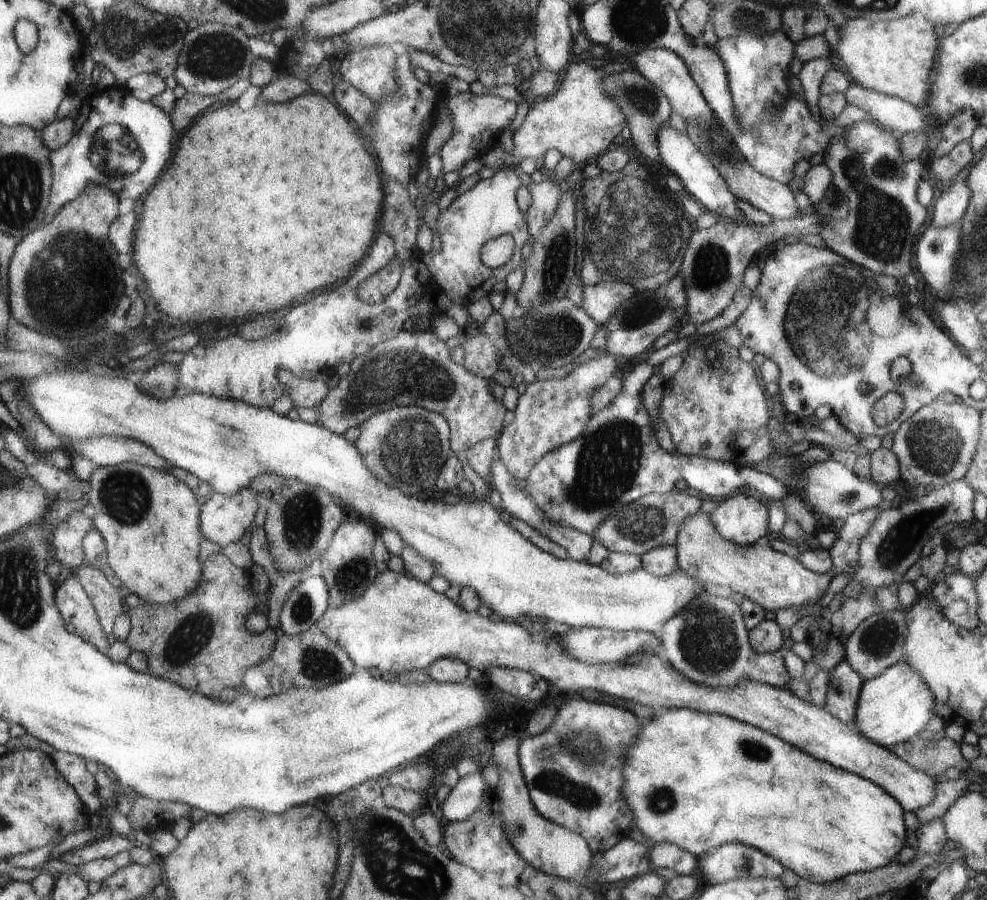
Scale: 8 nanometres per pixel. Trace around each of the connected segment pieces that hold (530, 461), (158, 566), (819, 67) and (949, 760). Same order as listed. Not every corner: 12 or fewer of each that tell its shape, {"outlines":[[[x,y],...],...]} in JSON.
{"outlines":[[[605,353],[533,380],[495,442],[515,481],[581,434]],[[133,461],[85,498],[108,563],[149,604],[201,584],[191,485]],[[828,58],[804,62],[799,73],[803,99],[809,108],[820,95],[821,79],[831,69]],[[915,734],[887,750],[934,778],[968,769],[960,744]]]}

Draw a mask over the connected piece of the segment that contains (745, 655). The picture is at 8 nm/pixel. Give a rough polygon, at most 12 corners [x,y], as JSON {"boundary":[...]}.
{"boundary":[[699,590],[657,636],[689,682],[787,686],[749,646],[739,602]]}

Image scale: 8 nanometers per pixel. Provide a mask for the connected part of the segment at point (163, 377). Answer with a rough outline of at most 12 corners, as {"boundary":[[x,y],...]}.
{"boundary":[[158,363],[138,382],[149,396],[174,397],[177,365]]}

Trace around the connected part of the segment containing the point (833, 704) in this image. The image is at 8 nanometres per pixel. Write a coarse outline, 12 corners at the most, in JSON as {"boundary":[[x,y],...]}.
{"boundary":[[844,658],[822,707],[852,731],[862,678]]}

